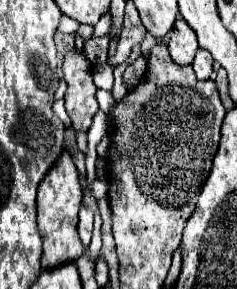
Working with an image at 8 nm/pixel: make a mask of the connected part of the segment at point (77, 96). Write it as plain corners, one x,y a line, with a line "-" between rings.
69,51
63,63
65,81
69,85
65,93
65,107
71,117
73,129
87,131
93,123
93,115
99,111
95,99
93,65
87,61
83,51

